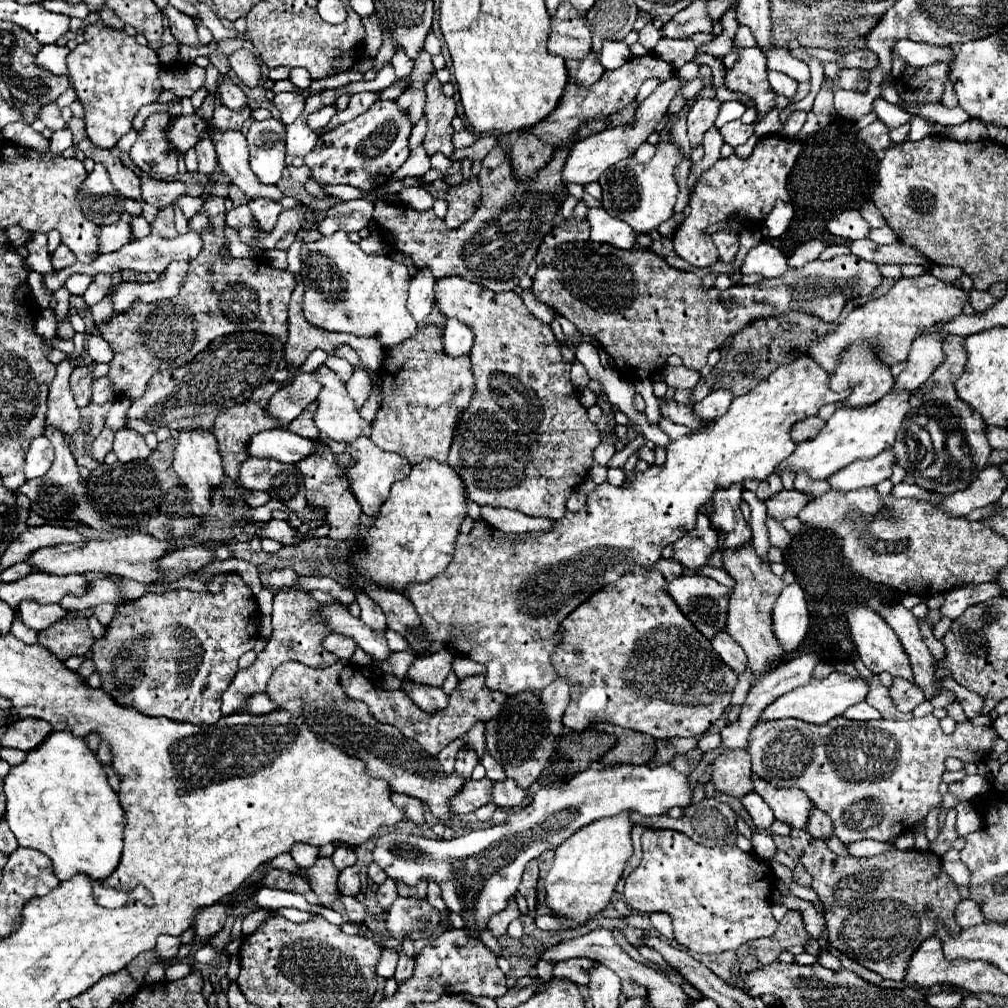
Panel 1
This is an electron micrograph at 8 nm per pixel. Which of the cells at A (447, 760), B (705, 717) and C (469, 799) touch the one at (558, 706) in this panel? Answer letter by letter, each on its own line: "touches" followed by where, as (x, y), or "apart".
A: apart
B: touches (569, 699)
C: apart

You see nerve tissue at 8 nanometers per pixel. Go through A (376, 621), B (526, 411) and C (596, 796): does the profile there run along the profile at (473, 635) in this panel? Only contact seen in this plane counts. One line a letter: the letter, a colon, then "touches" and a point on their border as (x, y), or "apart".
A: apart
B: touches (561, 517)
C: apart

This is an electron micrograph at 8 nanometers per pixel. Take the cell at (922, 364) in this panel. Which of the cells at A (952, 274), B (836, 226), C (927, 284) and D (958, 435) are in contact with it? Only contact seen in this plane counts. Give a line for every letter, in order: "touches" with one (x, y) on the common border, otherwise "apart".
A: apart
B: apart
C: touches (910, 346)
D: touches (942, 360)

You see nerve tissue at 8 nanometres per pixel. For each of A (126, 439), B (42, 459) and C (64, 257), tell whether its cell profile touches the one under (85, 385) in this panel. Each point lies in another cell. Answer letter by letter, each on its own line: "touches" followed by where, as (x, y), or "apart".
A: apart
B: apart
C: apart

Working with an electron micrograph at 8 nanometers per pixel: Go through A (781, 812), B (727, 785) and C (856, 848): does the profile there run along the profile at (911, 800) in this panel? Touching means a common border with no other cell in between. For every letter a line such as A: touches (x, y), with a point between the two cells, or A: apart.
A: touches (784, 787)
B: touches (750, 760)
C: touches (868, 838)

